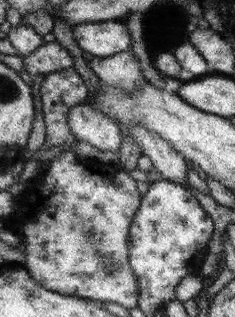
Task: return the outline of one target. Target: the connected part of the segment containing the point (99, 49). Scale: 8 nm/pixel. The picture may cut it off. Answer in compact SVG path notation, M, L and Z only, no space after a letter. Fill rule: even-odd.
M121 20L76 24L72 32L77 45L96 57L110 57L135 49L131 31Z

